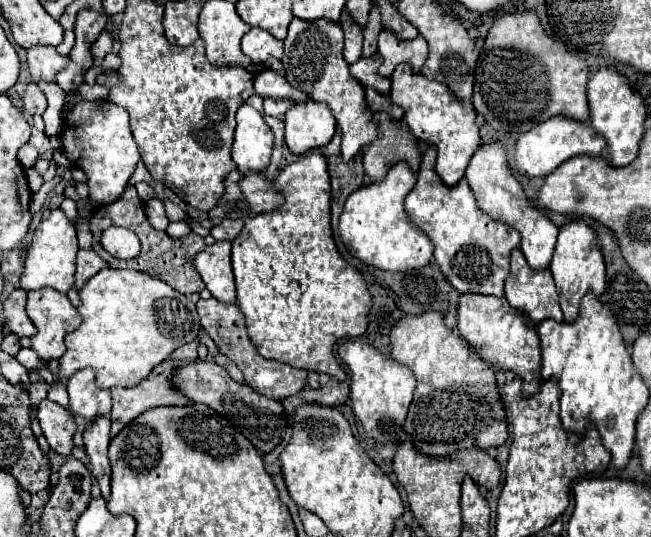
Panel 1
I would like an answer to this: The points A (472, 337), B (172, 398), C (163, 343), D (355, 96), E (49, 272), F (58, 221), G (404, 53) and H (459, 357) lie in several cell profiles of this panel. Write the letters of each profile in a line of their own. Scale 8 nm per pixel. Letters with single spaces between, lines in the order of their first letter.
A
B
C
D
E F
G
H

